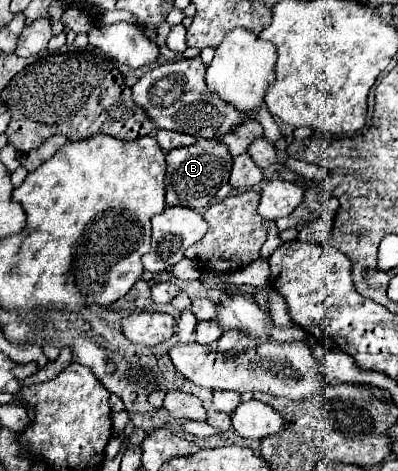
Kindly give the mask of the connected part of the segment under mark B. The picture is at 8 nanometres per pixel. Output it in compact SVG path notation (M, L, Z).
M197 139L197 143L189 147L169 151L167 153L167 177L165 177L167 205L191 207L195 211L205 209L207 205L211 205L215 193L229 181L231 163L233 163L233 157L221 141Z

